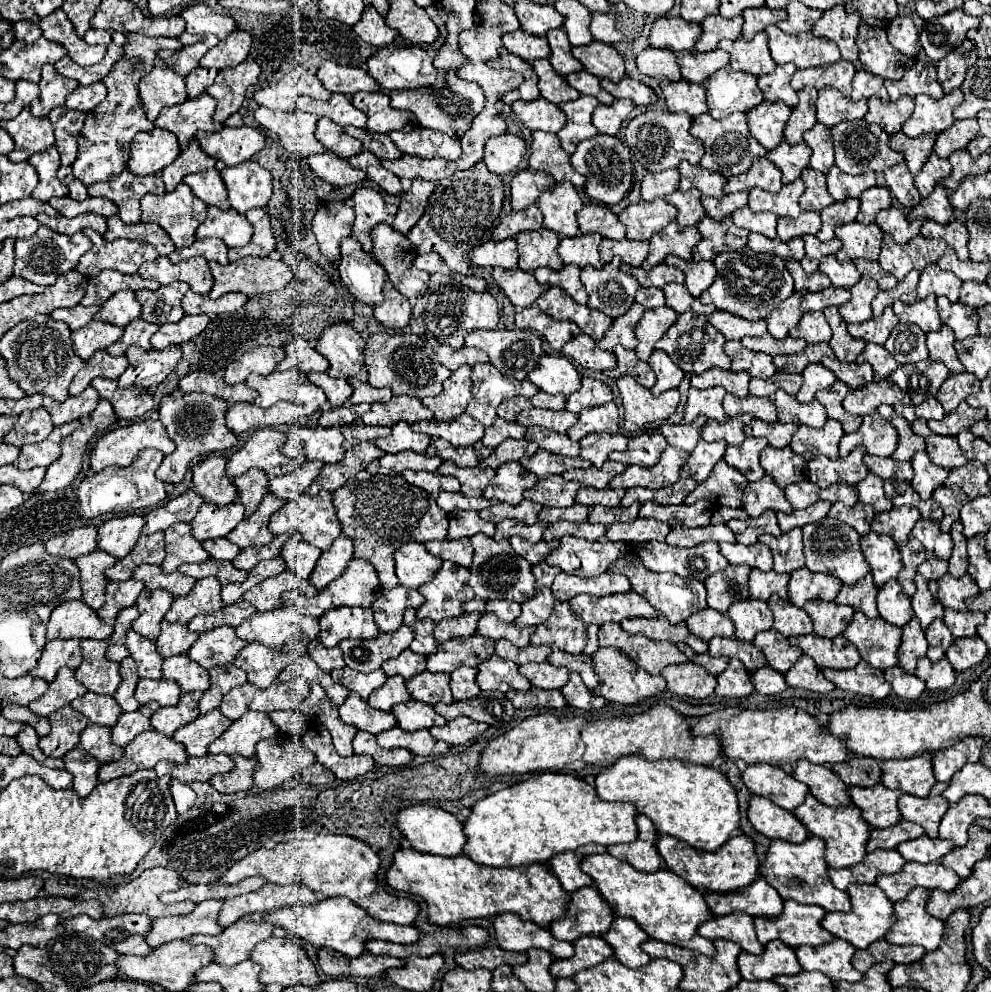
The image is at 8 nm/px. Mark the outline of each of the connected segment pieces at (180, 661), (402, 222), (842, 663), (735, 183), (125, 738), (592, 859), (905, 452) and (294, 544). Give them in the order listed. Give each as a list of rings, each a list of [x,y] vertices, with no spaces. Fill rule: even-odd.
[[[178,654],[172,658],[164,658],[164,668],[162,668],[164,678],[176,680],[182,688],[182,692],[206,692],[210,688],[210,676],[208,670],[190,660],[186,654]]]
[[[414,178],[412,186],[408,192],[402,194],[400,200],[400,210],[394,216],[394,228],[402,234],[408,234],[410,228],[420,220],[420,216],[424,214],[424,208],[428,204],[428,198],[432,196],[432,192],[436,190],[436,182],[424,180],[424,178]]]
[[[816,634],[792,636],[788,640],[792,646],[802,648],[818,668],[834,668],[834,670],[848,670],[860,662],[860,654],[854,644],[850,644],[844,636],[836,638],[822,638]]]
[[[758,156],[750,170],[740,174],[740,176],[732,176],[726,180],[724,184],[724,194],[732,194],[736,190],[752,190],[752,188],[764,188],[770,192],[778,192],[782,188],[780,182],[782,174],[780,170],[764,156]]]
[[[150,702],[146,706],[140,706],[136,712],[132,714],[126,714],[122,712],[116,726],[112,728],[112,740],[118,744],[118,746],[128,746],[138,734],[150,730],[150,716],[160,708],[160,704],[156,702]]]
[[[610,854],[584,856],[580,870],[594,880],[600,896],[614,910],[614,916],[634,918],[640,928],[654,940],[676,944],[700,954],[712,954],[712,940],[706,940],[698,934],[698,926],[710,920],[712,912],[708,912],[704,896],[674,872],[638,872],[628,862],[622,862]]]
[[[882,404],[882,406],[878,408],[878,412],[880,412],[880,414],[898,430],[898,434],[900,434],[898,448],[896,448],[896,452],[892,454],[894,460],[912,460],[912,456],[914,456],[918,450],[924,450],[924,448],[926,448],[922,436],[914,434],[912,428],[910,428],[910,424],[908,424],[908,420],[904,420],[904,416],[896,414],[892,406]]]
[[[294,532],[292,538],[282,548],[282,558],[286,562],[286,568],[296,572],[300,578],[310,578],[322,550],[308,544],[300,532]]]

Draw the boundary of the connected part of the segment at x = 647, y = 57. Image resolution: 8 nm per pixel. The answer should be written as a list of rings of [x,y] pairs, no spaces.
[[[644,48],[638,58],[636,58],[636,64],[638,64],[638,70],[646,76],[652,76],[652,78],[668,78],[672,82],[680,80],[680,70],[678,70],[678,62],[676,62],[676,54],[670,52],[670,50],[664,50],[664,48]]]

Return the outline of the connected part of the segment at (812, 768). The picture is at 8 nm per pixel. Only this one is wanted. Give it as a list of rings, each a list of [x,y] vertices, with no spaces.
[[[798,760],[794,766],[794,778],[806,784],[810,794],[826,806],[838,808],[850,804],[846,784],[828,766],[812,764],[808,760]]]

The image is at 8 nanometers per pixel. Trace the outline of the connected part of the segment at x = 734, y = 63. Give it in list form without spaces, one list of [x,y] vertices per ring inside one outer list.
[[[758,32],[750,42],[746,42],[744,38],[720,40],[720,48],[724,48],[730,54],[730,66],[734,70],[760,76],[776,68],[776,62],[768,50],[766,32]]]

